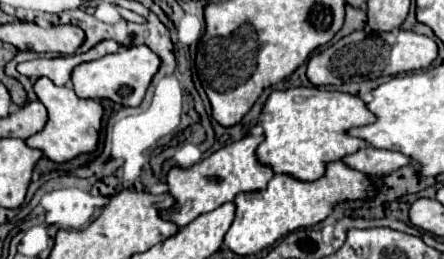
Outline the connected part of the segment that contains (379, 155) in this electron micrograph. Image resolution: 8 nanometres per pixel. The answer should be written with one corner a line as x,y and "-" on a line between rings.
364,147
348,157
342,159
348,167
364,171
372,177
382,177
382,175
390,175
396,169
410,165
412,159
408,159
406,155
400,155
398,151
388,151
388,149
374,149
374,147

